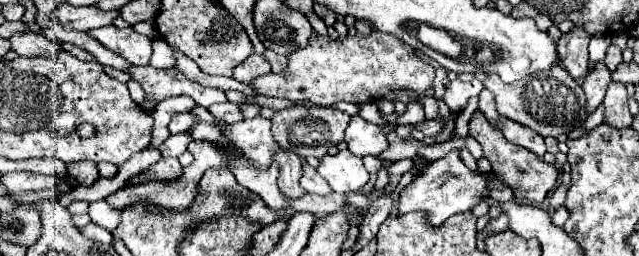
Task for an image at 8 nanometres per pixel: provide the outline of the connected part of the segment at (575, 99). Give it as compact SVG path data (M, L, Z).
M555 65L549 71L527 75L525 79L521 79L513 85L503 83L497 73L491 73L485 81L485 87L495 93L497 111L503 117L513 119L513 121L533 129L541 137L559 137L561 133L579 129L585 125L585 121L589 117L589 113L585 109L587 103L585 103L581 85L561 65Z

